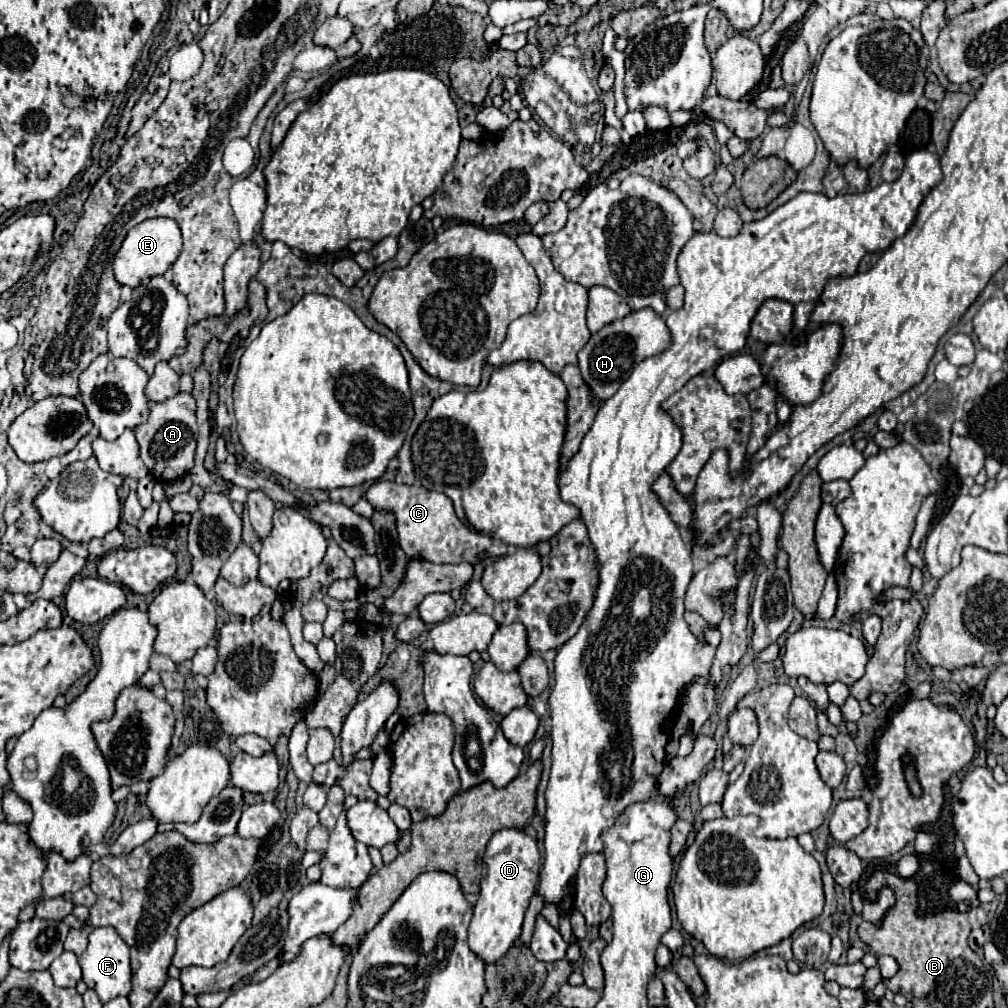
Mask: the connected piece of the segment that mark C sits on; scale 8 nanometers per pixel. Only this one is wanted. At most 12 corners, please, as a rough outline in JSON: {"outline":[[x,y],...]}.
{"outline":[[375,481],[365,499],[397,517],[411,559],[477,563],[507,553],[421,485]]}

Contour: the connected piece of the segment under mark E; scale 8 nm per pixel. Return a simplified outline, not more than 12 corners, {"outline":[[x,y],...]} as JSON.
{"outline":[[173,219],[135,225],[113,259],[131,289],[163,275],[183,249]]}

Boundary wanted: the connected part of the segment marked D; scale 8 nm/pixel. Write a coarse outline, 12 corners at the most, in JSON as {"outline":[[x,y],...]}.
{"outline":[[495,833],[483,857],[469,949],[497,963],[539,883],[537,841]]}

